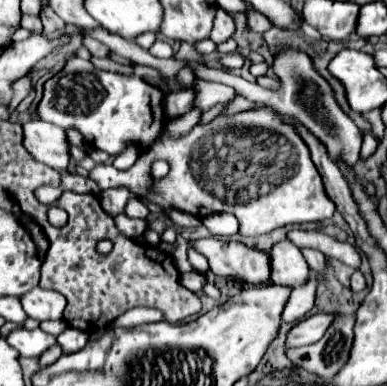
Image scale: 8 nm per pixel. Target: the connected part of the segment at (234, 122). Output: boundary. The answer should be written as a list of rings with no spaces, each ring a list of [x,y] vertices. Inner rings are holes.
[[[272,110],[240,112],[236,116],[216,116],[204,126],[194,126],[188,136],[178,140],[172,140],[164,132],[156,140],[156,144],[136,160],[130,170],[122,172],[114,170],[112,164],[100,164],[90,172],[90,178],[98,184],[100,190],[126,186],[132,192],[138,192],[142,198],[160,204],[162,208],[174,206],[194,216],[230,212],[240,222],[240,236],[268,234],[288,224],[324,222],[330,220],[336,212],[336,204],[326,196],[326,190],[322,188],[322,178],[314,162],[310,160],[308,146],[302,142],[296,130]],[[154,158],[164,158],[166,162],[170,162],[170,174],[158,182],[150,178],[150,162]],[[260,182],[266,182],[266,190],[262,190],[256,200],[250,200],[252,194],[258,194]]]

